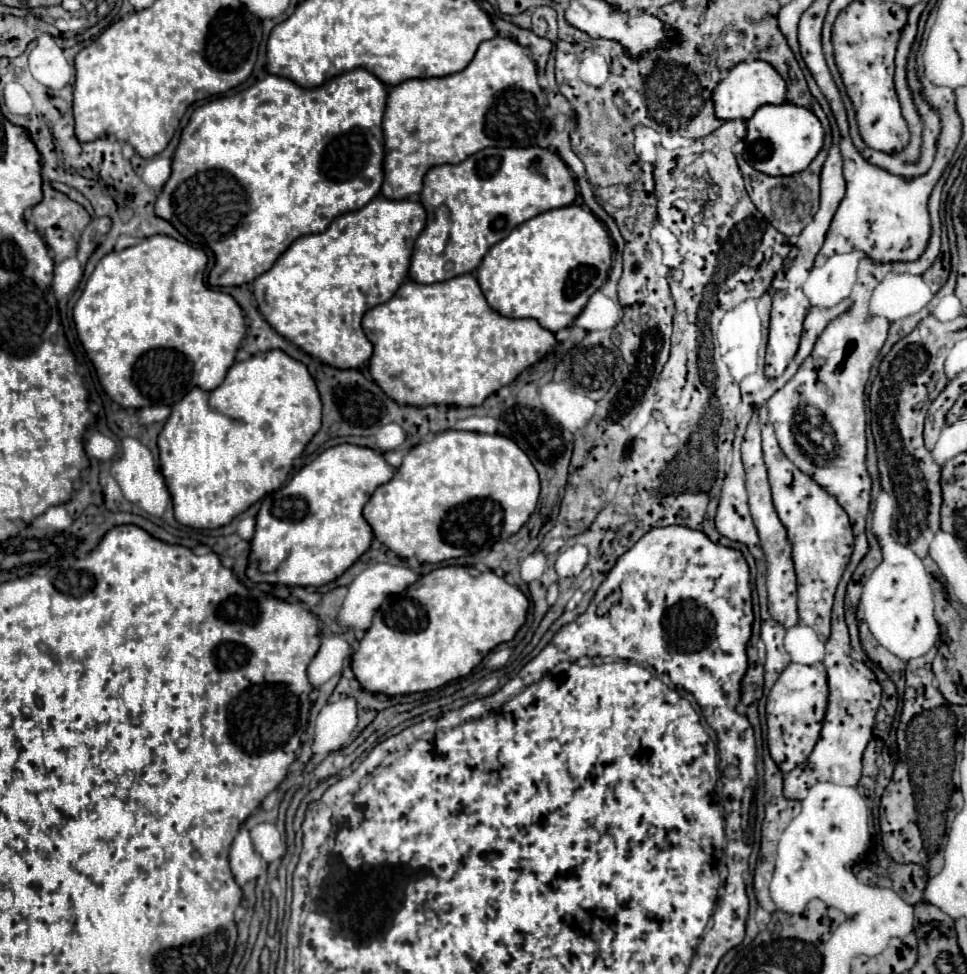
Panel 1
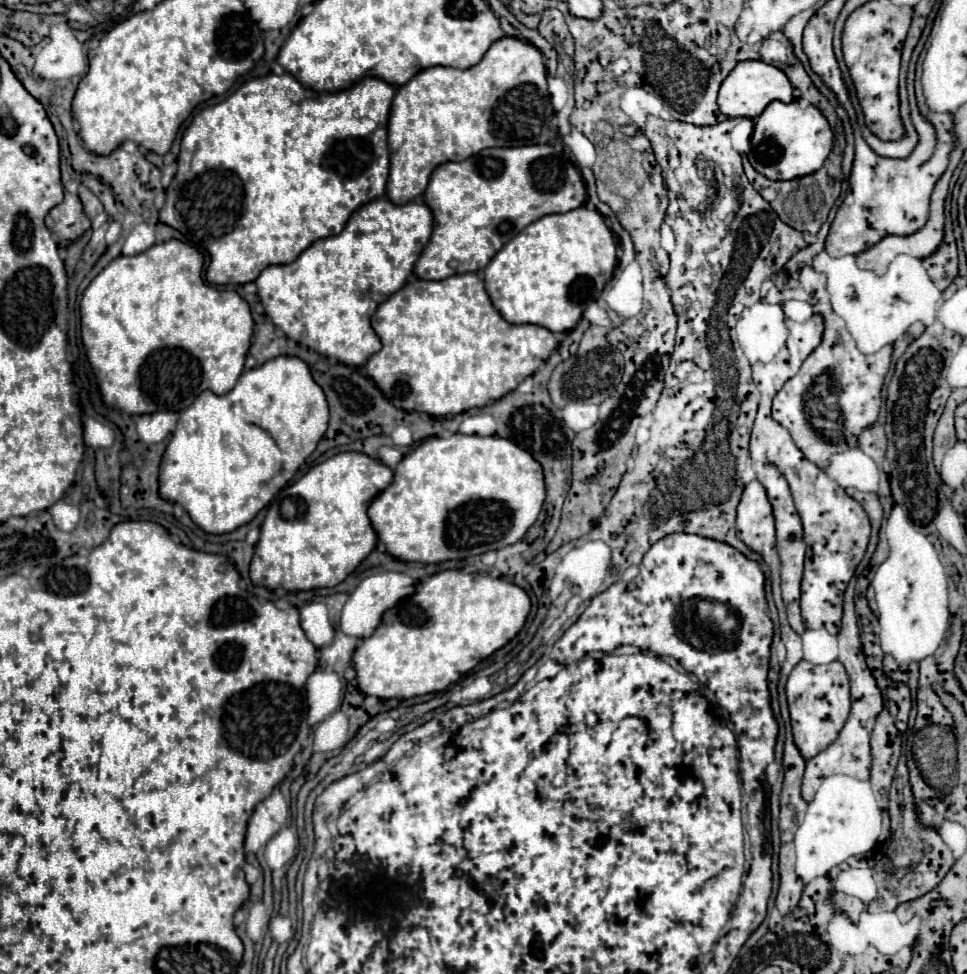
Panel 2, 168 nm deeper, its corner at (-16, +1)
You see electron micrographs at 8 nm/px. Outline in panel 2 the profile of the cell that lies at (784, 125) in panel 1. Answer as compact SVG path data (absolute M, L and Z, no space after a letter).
M770 102L754 120L748 158L752 166L770 180L792 180L822 168L834 144L834 132L816 106L800 106L798 102Z

